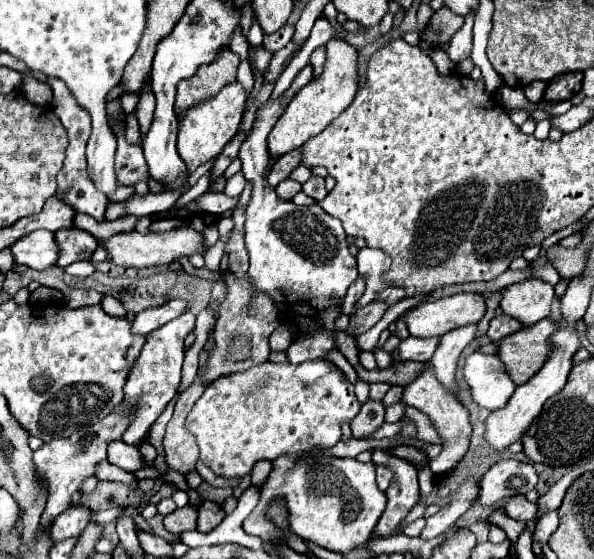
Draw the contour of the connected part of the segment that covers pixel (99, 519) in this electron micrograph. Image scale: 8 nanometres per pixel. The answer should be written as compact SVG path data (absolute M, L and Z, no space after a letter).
M121 506L115 507L115 508L110 508L108 510L101 511L101 512L98 512L95 515L93 515L91 517L91 521L99 523L101 525L105 525L109 522L114 521L119 516L121 516L121 514L123 514L123 512L124 512L124 508Z

